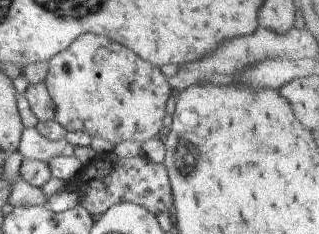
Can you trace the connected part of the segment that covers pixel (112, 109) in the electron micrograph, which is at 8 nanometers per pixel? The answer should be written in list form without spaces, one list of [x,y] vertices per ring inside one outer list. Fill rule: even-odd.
[[[83,34],[65,50],[48,62],[49,69],[44,80],[54,106],[53,120],[67,131],[86,132],[90,138],[99,137],[113,144],[134,140],[144,142],[157,137],[169,120],[173,97],[168,78],[160,67],[137,56],[131,49],[97,34]]]

